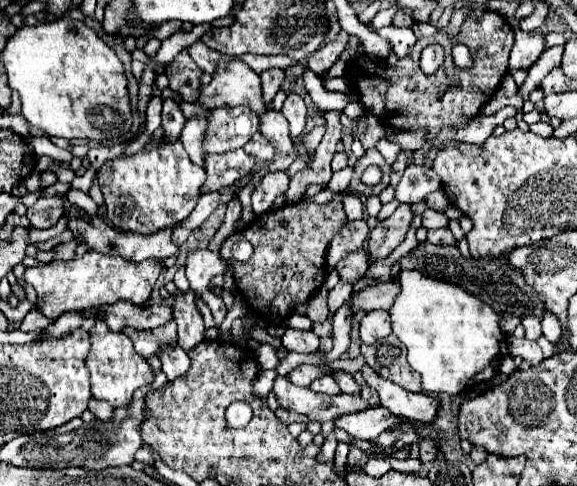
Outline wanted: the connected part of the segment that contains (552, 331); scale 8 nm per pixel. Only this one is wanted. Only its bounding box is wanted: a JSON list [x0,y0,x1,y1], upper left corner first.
[541,311,561,343]

